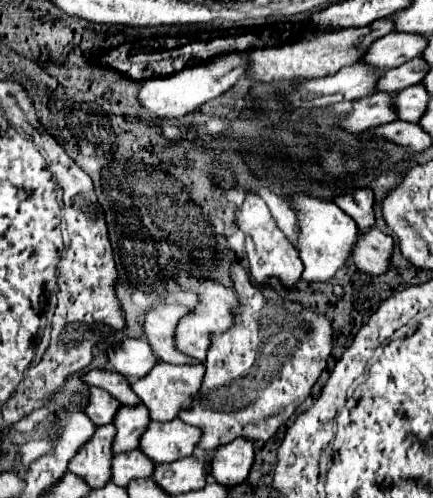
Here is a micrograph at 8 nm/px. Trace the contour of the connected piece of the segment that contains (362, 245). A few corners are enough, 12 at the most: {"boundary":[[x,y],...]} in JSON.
{"boundary":[[377,228],[359,232],[353,262],[381,276],[391,268],[395,240]]}

